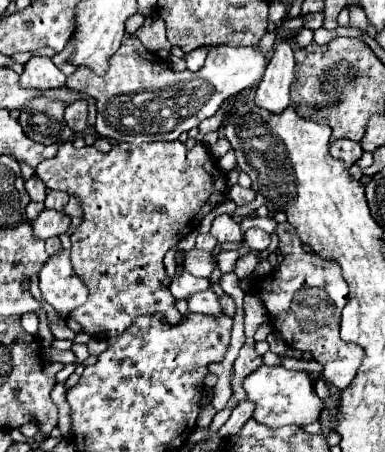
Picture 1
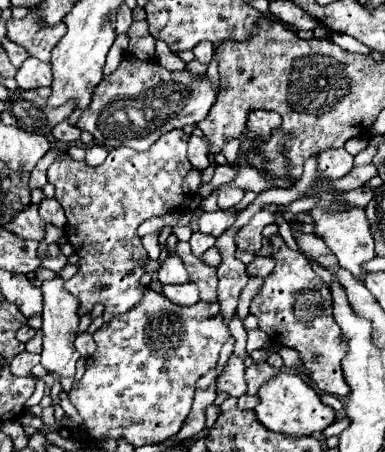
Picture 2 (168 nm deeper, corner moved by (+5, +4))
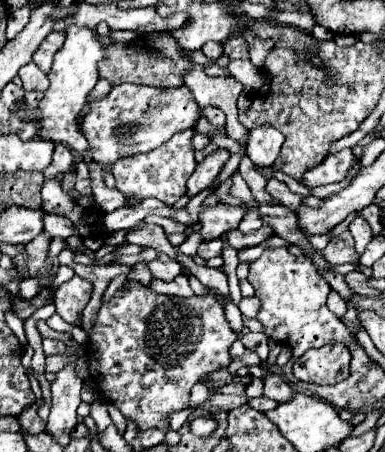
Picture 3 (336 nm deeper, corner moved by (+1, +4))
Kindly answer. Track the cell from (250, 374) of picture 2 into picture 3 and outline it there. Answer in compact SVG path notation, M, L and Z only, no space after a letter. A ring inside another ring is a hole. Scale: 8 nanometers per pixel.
M271 372L271 374L267 374L265 378L263 378L263 394L267 396L267 398L271 398L271 400L277 400L277 402L285 402L285 400L289 400L289 396L293 396L293 390L291 390L291 386L283 380L283 376L281 374L277 374L277 372Z

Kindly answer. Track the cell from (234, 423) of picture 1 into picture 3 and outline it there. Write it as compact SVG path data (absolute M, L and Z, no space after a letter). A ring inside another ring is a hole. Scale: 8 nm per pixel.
M259 396L259 398L249 398L249 402L247 402L251 408L255 408L255 410L261 410L261 412L267 412L267 410L271 410L271 408L275 408L277 406L277 402L275 400L269 400L269 398L265 398L265 396Z

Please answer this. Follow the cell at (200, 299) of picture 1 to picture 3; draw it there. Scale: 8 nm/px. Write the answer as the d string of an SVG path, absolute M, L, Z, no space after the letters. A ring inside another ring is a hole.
M179 274L177 280L173 280L173 282L153 280L149 288L153 288L153 290L159 292L159 294L167 294L167 296L183 296L183 298L193 296L193 290L191 290L191 286L189 286L189 280L187 280L187 276L183 276L183 274Z

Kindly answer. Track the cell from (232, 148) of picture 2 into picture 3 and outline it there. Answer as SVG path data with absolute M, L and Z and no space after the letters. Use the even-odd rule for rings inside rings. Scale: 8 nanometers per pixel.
M191 64L189 70L183 74L185 86L189 86L189 90L193 92L197 104L203 106L219 106L225 114L227 114L227 136L237 140L237 142L245 142L249 130L243 128L237 120L237 98L243 92L243 84L233 78L233 76L221 76L221 78L213 78L207 76L203 66L199 64Z

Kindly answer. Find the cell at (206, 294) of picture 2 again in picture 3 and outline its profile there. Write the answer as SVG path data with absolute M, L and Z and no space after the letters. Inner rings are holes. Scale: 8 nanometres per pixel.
M141 224L141 226L133 226L127 234L127 240L133 242L133 244L139 244L139 246L149 246L149 248L155 248L159 252L165 252L167 256L175 258L177 260L177 254L175 254L175 246L165 238L165 232L161 226L157 224Z

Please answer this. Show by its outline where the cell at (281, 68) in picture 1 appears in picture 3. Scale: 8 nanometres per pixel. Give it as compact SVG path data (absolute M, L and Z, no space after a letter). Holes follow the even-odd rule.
M261 124L259 128L253 128L249 132L247 156L253 160L255 166L269 168L275 162L283 140L285 140L283 134L275 126Z

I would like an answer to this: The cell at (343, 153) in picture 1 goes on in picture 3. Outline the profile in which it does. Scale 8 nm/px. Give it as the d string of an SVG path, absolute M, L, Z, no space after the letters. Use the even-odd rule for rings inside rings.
M341 150L339 154L327 156L319 166L305 172L303 184L305 186L323 186L329 182L339 182L347 176L353 162L355 162L355 156L351 150Z

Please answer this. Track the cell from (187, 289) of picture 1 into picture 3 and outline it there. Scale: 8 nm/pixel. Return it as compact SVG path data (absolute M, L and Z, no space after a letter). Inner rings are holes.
M159 254L157 260L149 262L149 270L151 270L153 278L169 282L169 280L175 280L175 276L181 274L181 264L177 260L169 258L167 254Z

